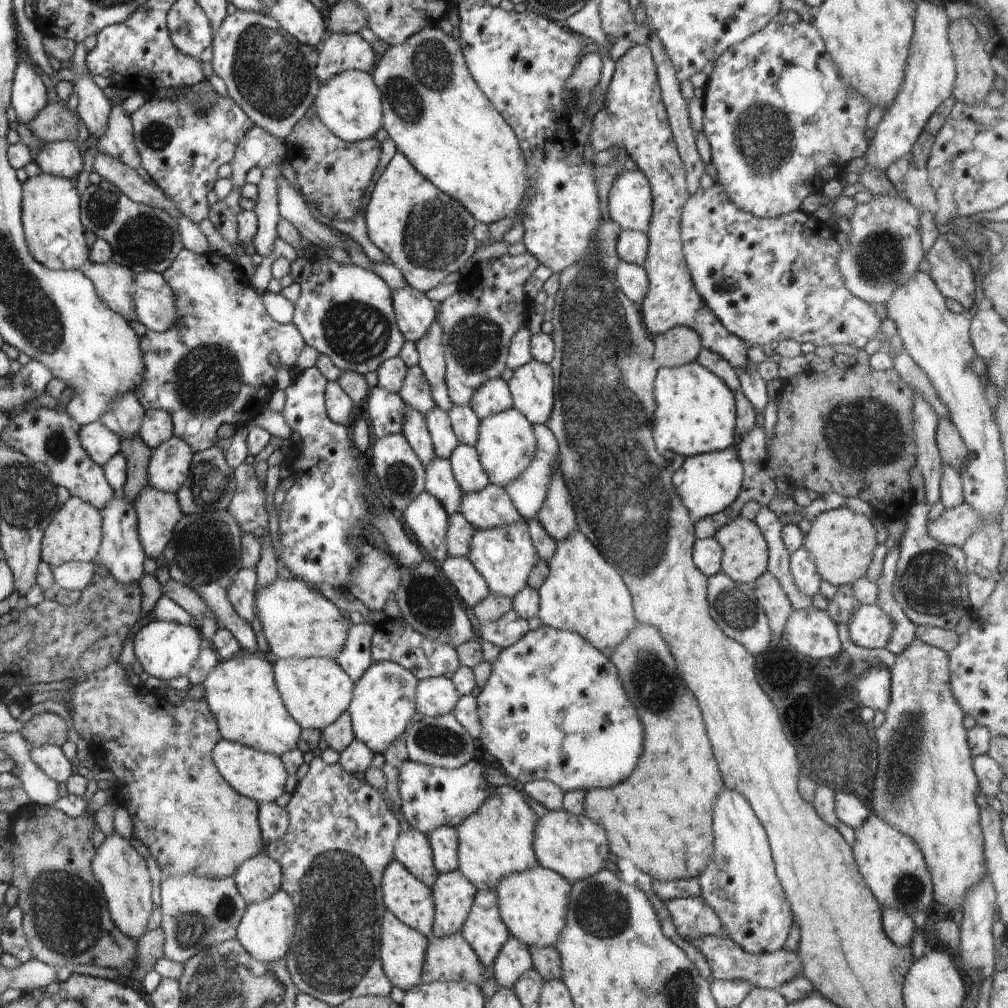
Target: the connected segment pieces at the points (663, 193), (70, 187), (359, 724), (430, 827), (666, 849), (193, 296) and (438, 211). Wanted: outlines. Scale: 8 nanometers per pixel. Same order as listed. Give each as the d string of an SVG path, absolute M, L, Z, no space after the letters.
M636 45L615 61L615 71L608 86L604 105L591 118L588 140L594 152L612 146L624 148L626 154L648 179L653 198L647 232L649 247L644 261L649 287L641 302L641 315L647 331L654 337L672 327L692 328L700 336L702 348L723 356L734 368L746 368L749 347L738 336L731 335L716 315L704 304L688 270L681 241L681 214L686 204L686 171L678 154L669 118L662 100L653 56L644 45Z
M41 173L29 177L23 184L26 184L25 236L30 236L30 248L34 248L34 256L38 256L38 260L42 260L42 265L48 269L80 269L88 258L88 248L84 244L84 224L80 224L80 194L76 188L76 179Z
M392 661L373 662L364 676L353 685L352 700L347 711L350 714L353 733L356 740L366 744L374 754L383 754L394 740L402 737L407 726L410 725L416 709L416 688L418 679L409 670Z
M478 757L455 769L424 766L410 759L404 760L398 767L403 816L416 832L425 835L442 826L458 828L462 820L472 816L494 792L494 787L484 778L485 771Z
M638 623L614 648L609 659L617 668L622 688L644 726L644 752L634 772L624 782L614 788L591 788L586 791L583 814L604 828L614 859L629 858L638 870L650 874L653 880L668 882L698 878L710 864L714 852L712 804L725 785L713 756L698 702L682 682L674 656L654 626Z
M183 248L181 252L178 252L174 263L162 273L161 276L166 280L166 283L170 286L170 289L174 294L174 303L177 313L176 325L162 333L147 331L146 334L139 337L140 346L142 352L144 352L144 382L135 388L134 394L137 397L137 400L140 401L144 410L155 408L163 410L166 414L170 414L171 419L173 420L174 435L178 436L180 440L184 440L184 442L190 446L190 450L193 453L197 453L198 451L206 450L217 444L217 432L222 424L233 424L236 428L242 428L246 426L248 420L252 421L256 418L256 416L266 408L268 400L274 392L274 376L276 375L277 367L286 368L288 370L292 369L306 345L300 332L294 327L293 323L282 325L275 322L268 315L268 312L264 309L264 304L262 303L262 292L256 292L251 287L243 270L237 262L234 262L231 258L222 257L211 251L204 255L196 255Z
M396 152L362 209L367 234L380 252L402 272L406 282L420 292L428 292L444 278L460 270L476 250L474 217L454 198L440 192L410 161Z

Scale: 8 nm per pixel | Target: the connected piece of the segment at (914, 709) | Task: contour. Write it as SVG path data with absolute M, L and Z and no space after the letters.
M916 637L903 652L896 655L889 674L891 702L886 710L886 722L876 728L880 764L870 811L914 840L934 882L936 902L952 915L956 909L960 910L966 892L988 875L979 826L979 807L975 802L979 783L967 744L967 730L963 726L966 715L952 695L948 653L922 643Z

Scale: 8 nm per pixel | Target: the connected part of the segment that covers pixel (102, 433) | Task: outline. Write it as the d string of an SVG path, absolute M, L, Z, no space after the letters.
M100 420L81 426L80 437L86 452L101 466L110 462L121 450L121 437L115 432L110 432Z

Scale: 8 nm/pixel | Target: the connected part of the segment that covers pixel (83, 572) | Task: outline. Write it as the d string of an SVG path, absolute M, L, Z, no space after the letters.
M70 561L51 571L59 588L81 592L93 582L97 566L94 562Z

